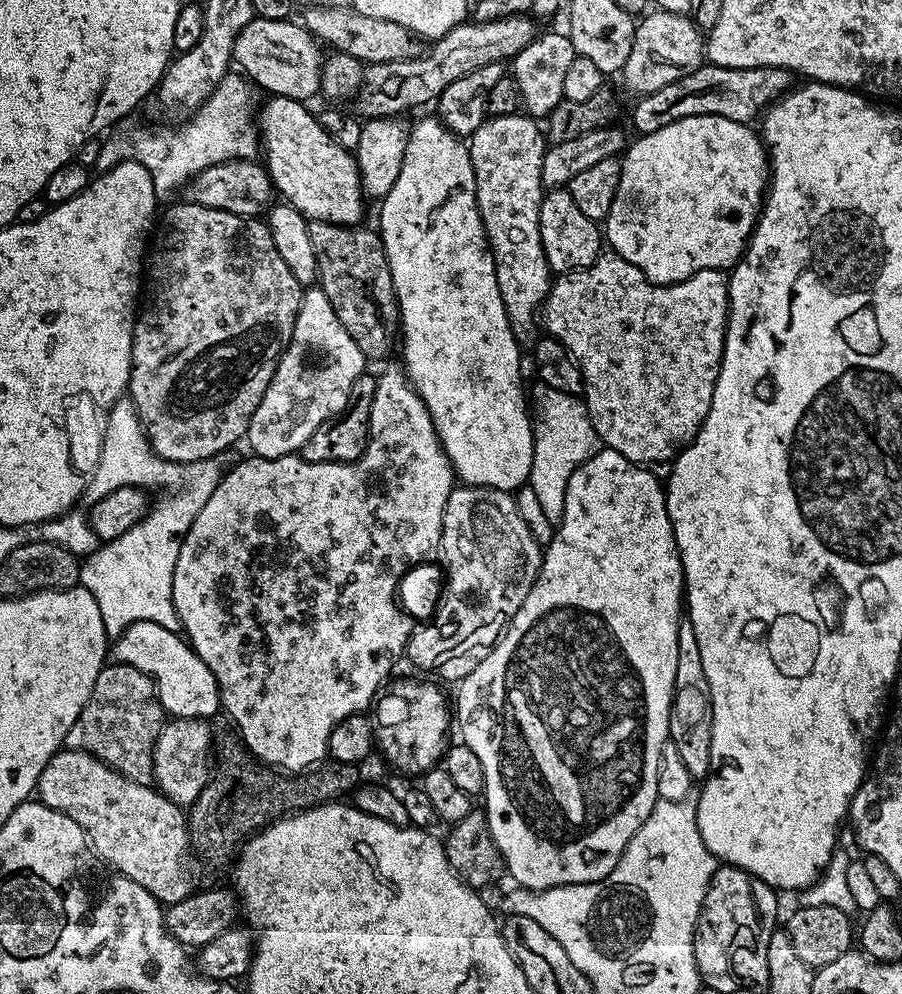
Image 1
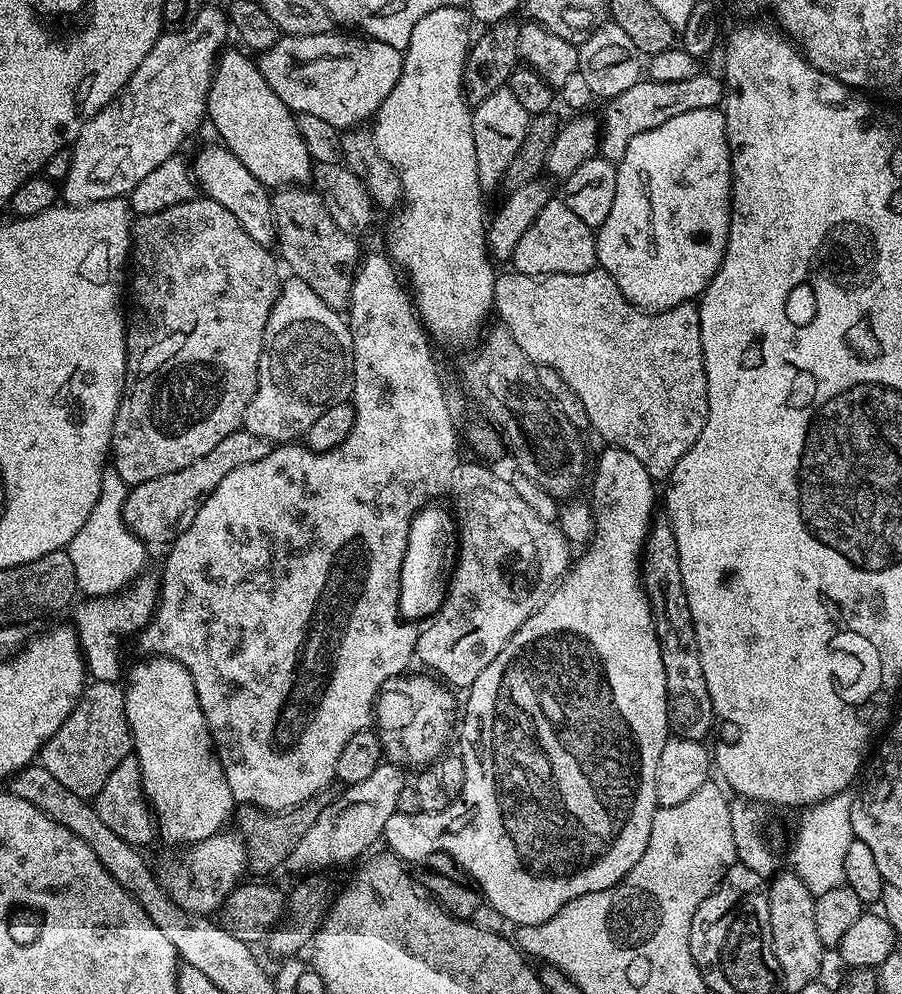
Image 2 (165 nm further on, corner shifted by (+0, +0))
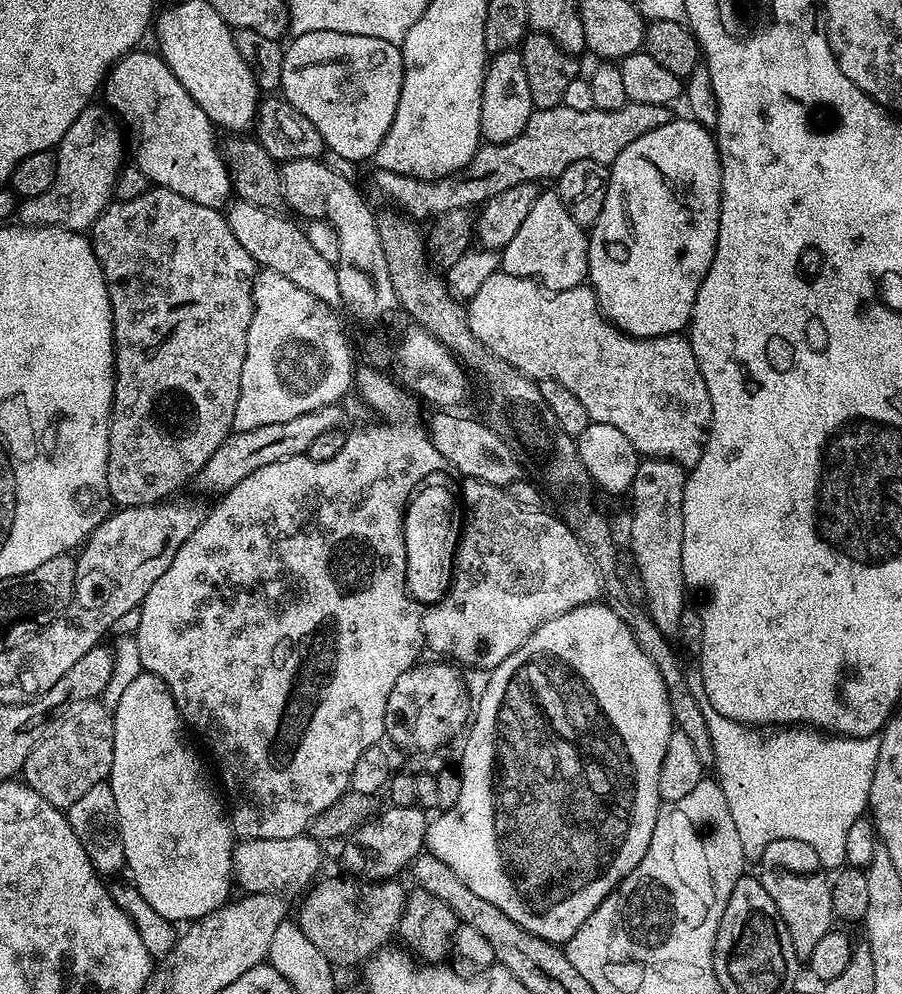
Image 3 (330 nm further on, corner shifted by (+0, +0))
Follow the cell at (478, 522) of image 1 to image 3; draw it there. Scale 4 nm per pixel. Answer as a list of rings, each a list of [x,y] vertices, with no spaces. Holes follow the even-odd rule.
[[[465,479],[463,483],[462,531],[459,544],[456,547],[452,583],[444,597],[425,611],[424,643],[427,651],[437,652],[440,655],[437,657],[447,658],[449,661],[455,662],[460,666],[469,664],[472,668],[491,670],[499,666],[506,658],[510,658],[510,654],[514,654],[514,650],[521,648],[526,642],[526,638],[530,638],[530,634],[534,634],[534,630],[538,630],[538,626],[550,622],[550,618],[558,618],[558,614],[566,614],[566,610],[574,610],[578,606],[597,603],[602,596],[602,585],[600,582],[600,572],[596,569],[596,564],[590,558],[588,551],[585,550],[584,544],[572,533],[571,527],[567,523],[563,524],[558,517],[551,516],[550,513],[544,512],[545,510],[540,508],[523,508],[518,506],[518,502],[514,502],[514,498],[510,498],[507,491],[498,486],[490,486],[486,482],[469,479]]]

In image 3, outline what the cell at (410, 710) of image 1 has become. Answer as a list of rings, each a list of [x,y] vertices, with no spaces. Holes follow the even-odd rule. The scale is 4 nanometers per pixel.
[[[417,662],[410,670],[394,682],[394,690],[390,690],[390,698],[386,698],[386,722],[384,723],[384,734],[387,743],[393,749],[401,748],[404,754],[418,751],[440,752],[456,735],[463,733],[470,724],[470,713],[474,708],[473,697],[468,697],[468,684],[459,667],[452,662],[436,662],[440,664],[424,664]]]

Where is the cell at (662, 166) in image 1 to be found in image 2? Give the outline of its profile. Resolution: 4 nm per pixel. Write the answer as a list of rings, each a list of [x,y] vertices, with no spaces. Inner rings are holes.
[[[720,108],[678,114],[654,130],[639,132],[616,164],[618,190],[606,222],[595,229],[596,262],[618,282],[618,290],[635,308],[653,314],[695,301],[714,278],[726,250],[732,221],[732,155]]]

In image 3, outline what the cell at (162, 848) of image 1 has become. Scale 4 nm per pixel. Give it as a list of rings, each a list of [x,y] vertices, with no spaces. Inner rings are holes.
[[[305,834],[294,838],[258,838],[240,840],[232,850],[232,875],[245,893],[270,892],[273,894],[303,893],[321,875],[321,841]]]

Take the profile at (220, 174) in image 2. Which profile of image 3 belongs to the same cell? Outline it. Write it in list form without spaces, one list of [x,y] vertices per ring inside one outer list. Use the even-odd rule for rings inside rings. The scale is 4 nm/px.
[[[133,50],[117,60],[102,85],[103,103],[109,109],[112,107],[124,119],[123,127],[130,136],[132,131],[132,136],[136,139],[135,168],[142,170],[142,174],[146,174],[146,178],[155,187],[174,190],[174,194],[182,194],[182,198],[190,198],[190,202],[198,202],[198,206],[223,209],[233,199],[234,189],[218,140],[216,144],[217,129],[202,106],[198,106],[198,102],[190,98],[186,86],[182,86],[182,82],[174,78],[168,63],[155,51],[140,51]]]

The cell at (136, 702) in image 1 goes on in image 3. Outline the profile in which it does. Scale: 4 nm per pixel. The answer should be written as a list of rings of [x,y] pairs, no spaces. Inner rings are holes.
[[[99,699],[82,700],[63,713],[60,725],[47,734],[30,750],[22,769],[23,783],[32,788],[50,806],[67,810],[90,790],[90,786],[105,783],[112,773],[114,762],[114,722],[112,712]]]

